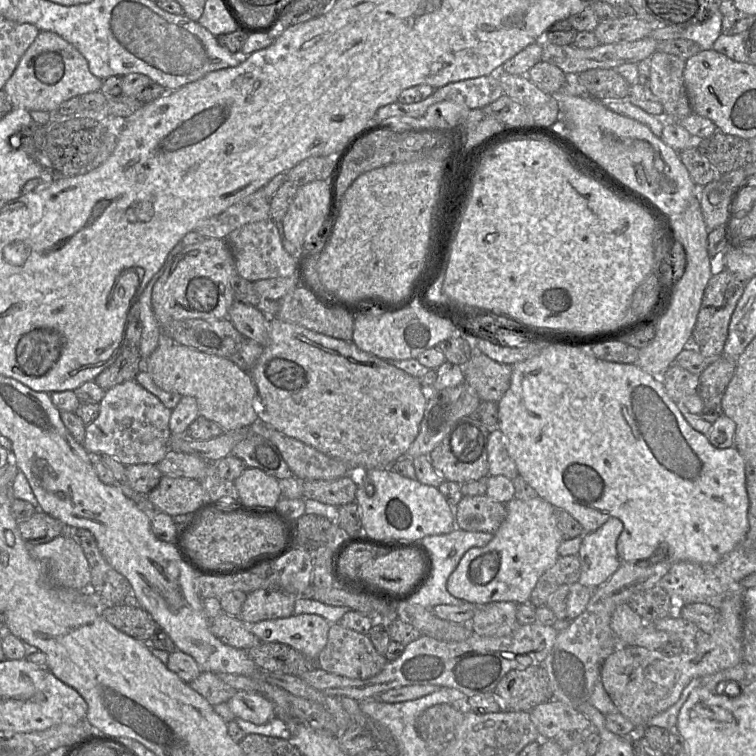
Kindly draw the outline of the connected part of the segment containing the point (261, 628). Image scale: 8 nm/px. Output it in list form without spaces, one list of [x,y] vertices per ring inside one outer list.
[[[294,614],[287,618],[260,621],[249,627],[261,642],[288,645],[316,664],[327,644],[331,623],[315,614]]]

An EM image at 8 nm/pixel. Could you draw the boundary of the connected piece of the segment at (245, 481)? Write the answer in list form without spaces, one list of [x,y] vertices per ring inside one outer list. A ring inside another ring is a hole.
[[[245,468],[233,482],[240,502],[248,507],[276,510],[281,498],[279,480],[256,468]]]

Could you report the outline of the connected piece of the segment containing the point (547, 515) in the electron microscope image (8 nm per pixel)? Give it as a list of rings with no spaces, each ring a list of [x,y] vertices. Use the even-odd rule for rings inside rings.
[[[537,495],[507,502],[506,518],[492,540],[486,546],[470,548],[448,578],[449,593],[475,605],[498,601],[529,602],[540,576],[560,557],[558,548],[564,537],[557,526],[554,508]]]

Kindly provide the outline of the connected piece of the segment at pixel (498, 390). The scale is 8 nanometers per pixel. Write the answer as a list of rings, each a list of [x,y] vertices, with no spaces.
[[[473,345],[473,355],[464,365],[460,365],[465,378],[465,383],[471,386],[478,394],[481,401],[497,403],[510,386],[511,365],[502,364],[489,358]]]

